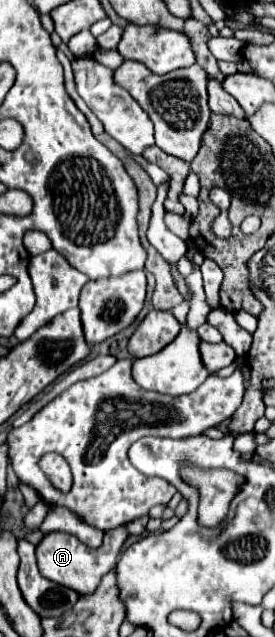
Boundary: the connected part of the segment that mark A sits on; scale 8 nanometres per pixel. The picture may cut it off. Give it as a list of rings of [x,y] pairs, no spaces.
[[[119,526],[115,530],[107,532],[107,540],[105,544],[101,544],[99,548],[89,548],[85,546],[81,540],[77,540],[77,536],[71,536],[67,532],[49,532],[43,536],[43,540],[37,544],[37,564],[39,564],[39,572],[47,578],[53,580],[61,586],[67,586],[79,594],[91,594],[101,578],[111,572],[117,566],[119,560],[119,552],[127,540],[129,532],[127,526]]]

